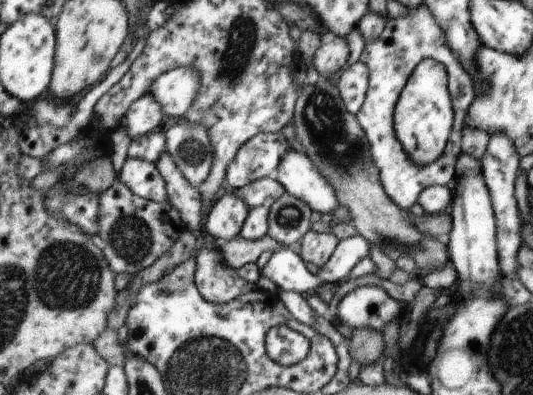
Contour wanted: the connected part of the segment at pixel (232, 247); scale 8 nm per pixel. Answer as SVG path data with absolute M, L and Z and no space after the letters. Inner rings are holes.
M267 235L253 241L241 239L239 236L233 241L222 241L222 244L219 245L219 251L221 251L221 257L223 257L225 264L234 270L245 265L245 263L255 263L263 251L273 253L283 248L275 239L271 239Z

